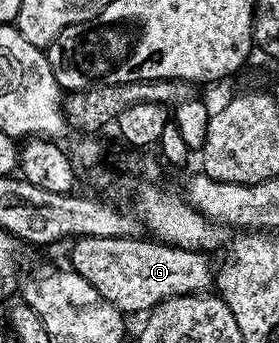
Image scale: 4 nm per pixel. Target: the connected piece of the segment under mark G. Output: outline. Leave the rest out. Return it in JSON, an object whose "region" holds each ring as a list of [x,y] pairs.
{"region":[[[90,237],[77,238],[72,247],[71,270],[77,271],[106,301],[113,303],[121,313],[141,311],[147,313],[161,306],[163,299],[176,299],[179,295],[200,295],[214,287],[214,267],[207,263],[199,251],[173,247],[170,243],[153,241],[148,237]]]}

